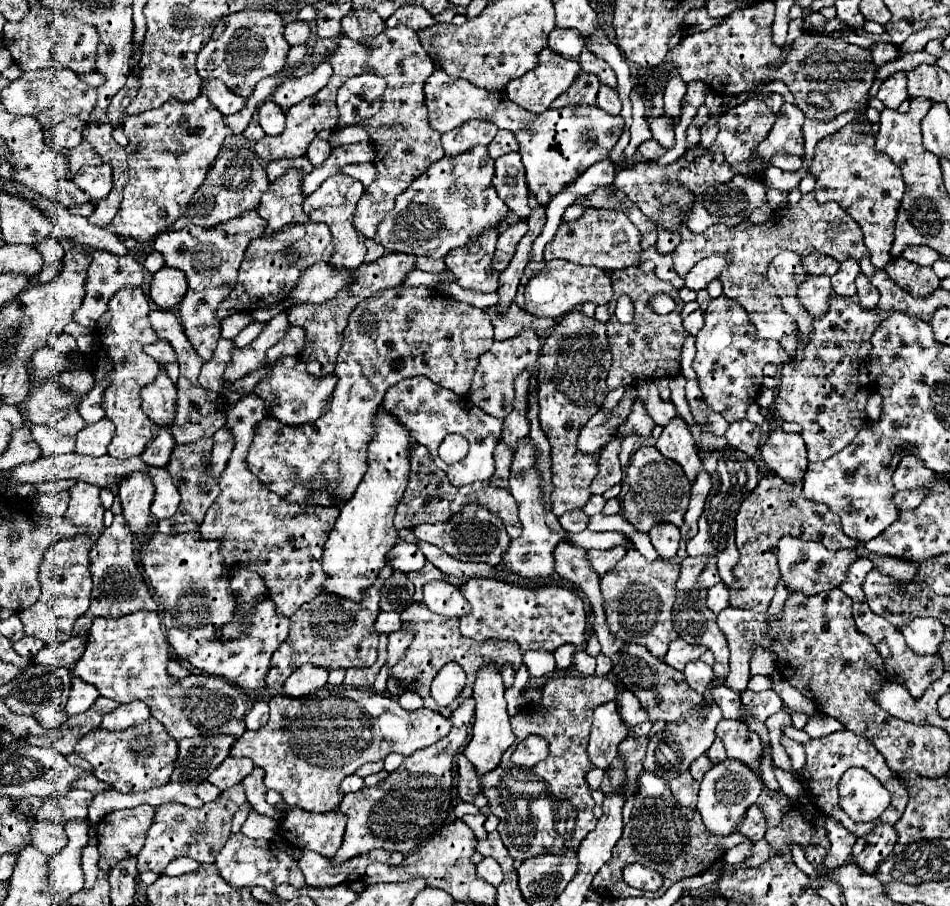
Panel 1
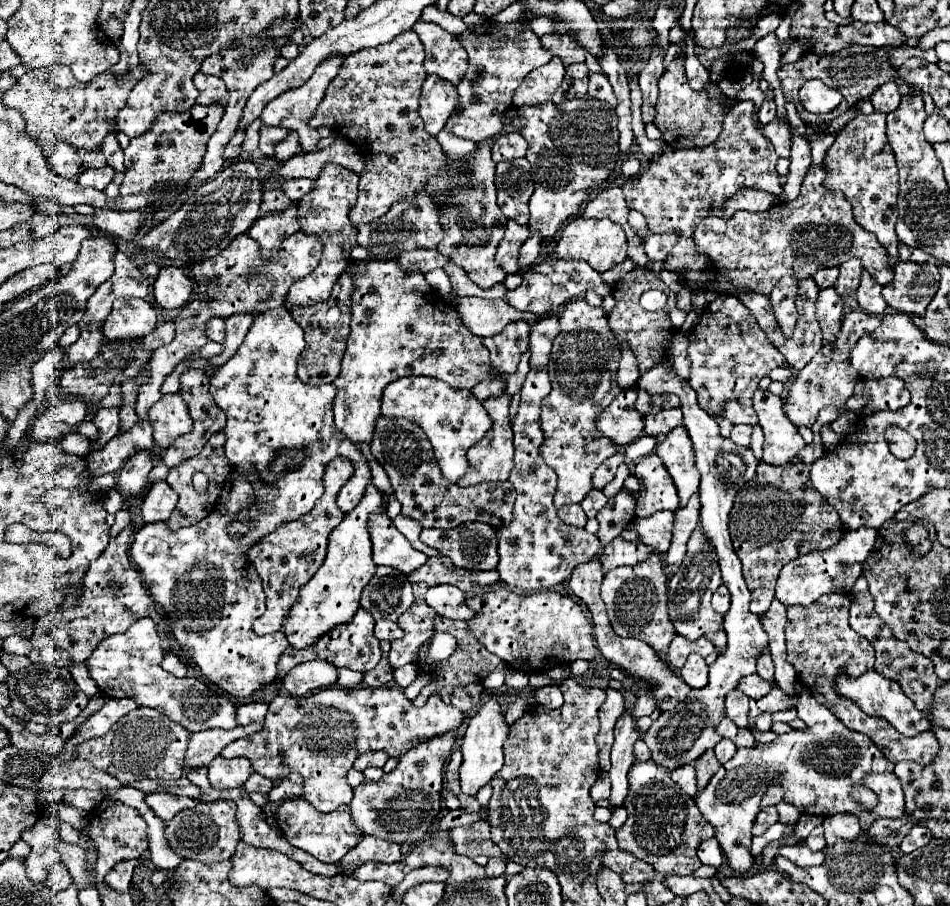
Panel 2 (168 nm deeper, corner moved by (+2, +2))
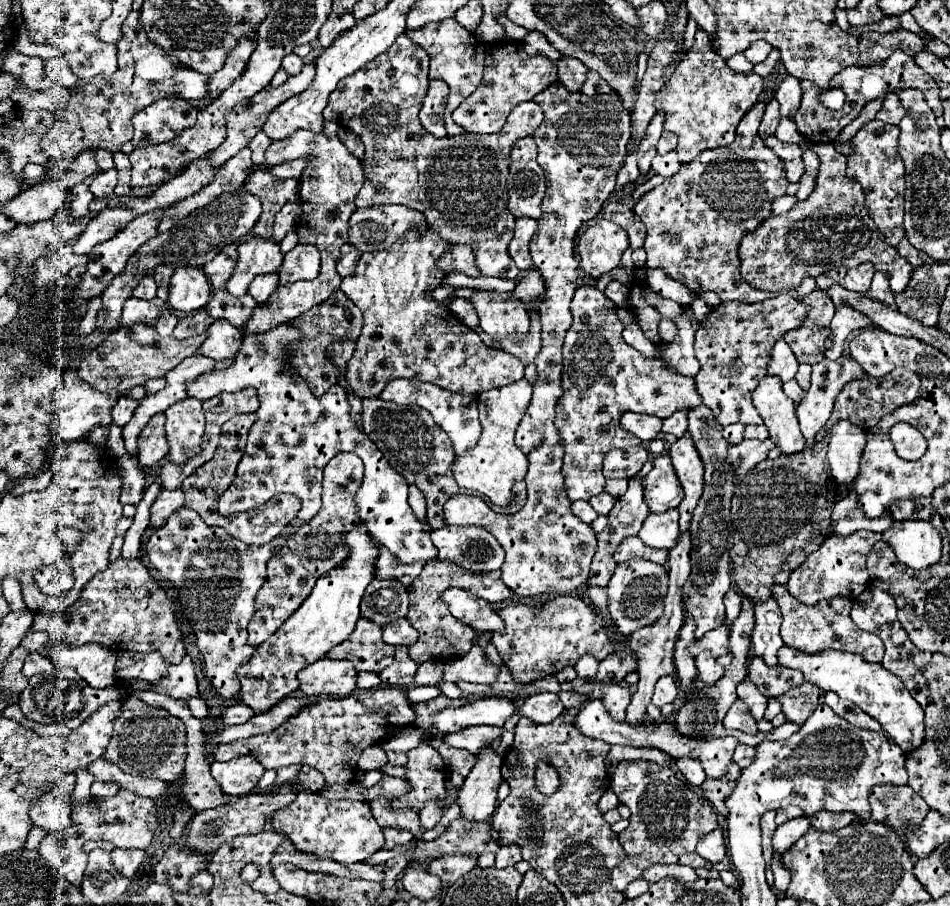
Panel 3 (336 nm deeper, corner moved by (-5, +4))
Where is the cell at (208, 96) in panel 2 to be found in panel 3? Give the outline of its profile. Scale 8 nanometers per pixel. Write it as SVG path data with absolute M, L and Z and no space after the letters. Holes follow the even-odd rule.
M130 11L120 31L122 37L116 41L118 71L108 77L98 75L92 79L80 79L74 89L70 89L66 111L56 117L54 129L48 131L40 143L50 159L74 159L78 153L90 149L92 145L102 145L104 149L116 153L122 143L132 139L134 127L130 119L138 111L166 97L182 97L188 101L204 97L208 75L200 75L182 67L174 55L168 55L164 49L160 49L160 45L148 41L144 29L138 25L136 11Z

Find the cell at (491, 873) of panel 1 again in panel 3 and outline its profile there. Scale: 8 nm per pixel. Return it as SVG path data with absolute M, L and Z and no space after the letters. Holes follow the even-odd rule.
M500 845L498 853L496 853L496 869L504 869L510 865L516 865L522 859L522 853L518 849L518 845Z

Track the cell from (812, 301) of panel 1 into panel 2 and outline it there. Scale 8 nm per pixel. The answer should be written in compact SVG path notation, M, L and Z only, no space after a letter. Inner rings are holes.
M833 287L821 289L815 301L815 309L817 309L817 321L823 331L823 341L833 339L833 335L837 335L839 325L841 325L843 299L835 293Z

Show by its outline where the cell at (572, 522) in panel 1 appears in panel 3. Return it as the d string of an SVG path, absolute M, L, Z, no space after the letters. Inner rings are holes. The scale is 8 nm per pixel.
M574 501L572 503L572 513L576 517L580 517L584 523L592 523L592 519L598 515L588 501Z

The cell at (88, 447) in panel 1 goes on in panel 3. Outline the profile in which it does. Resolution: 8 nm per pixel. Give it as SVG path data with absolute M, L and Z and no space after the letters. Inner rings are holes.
M122 395L120 397L120 401L114 405L114 409L112 409L112 419L114 419L114 423L118 425L118 427L124 427L130 419L132 419L132 413L134 413L134 409L138 407L138 401L136 399L132 399L132 397L128 397L128 395Z

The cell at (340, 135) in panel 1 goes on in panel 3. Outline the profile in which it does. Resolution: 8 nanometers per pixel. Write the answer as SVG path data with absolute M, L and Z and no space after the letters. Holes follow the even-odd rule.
M288 161L276 167L268 167L268 171L276 177L276 179L298 179L300 173L304 171L304 161Z

